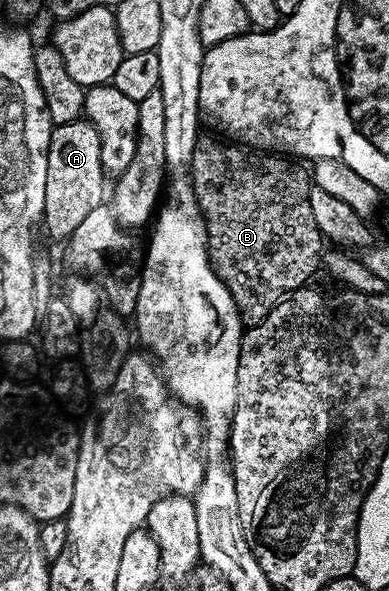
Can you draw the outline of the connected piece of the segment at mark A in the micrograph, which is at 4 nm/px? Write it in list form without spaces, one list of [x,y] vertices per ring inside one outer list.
[[[84,119],[71,123],[53,126],[51,143],[47,147],[47,191],[43,195],[43,229],[50,233],[55,240],[64,242],[79,227],[82,219],[95,208],[99,207],[107,197],[107,178],[101,166],[101,140],[95,127]]]

